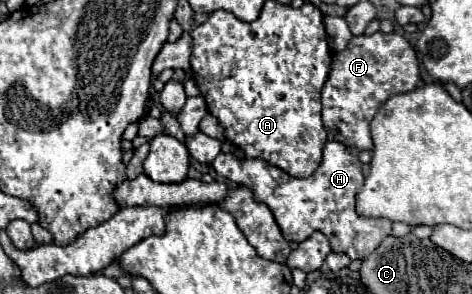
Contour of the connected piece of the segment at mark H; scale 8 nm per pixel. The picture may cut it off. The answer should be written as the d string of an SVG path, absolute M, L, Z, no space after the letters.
M329 141L325 145L319 169L307 179L295 179L263 159L237 159L233 153L219 153L211 165L231 183L249 187L255 199L271 209L287 241L301 243L309 239L313 231L321 231L329 239L333 251L341 251L349 259L367 259L381 241L391 235L389 219L363 217L355 211L355 195L363 187L361 161L339 141Z

